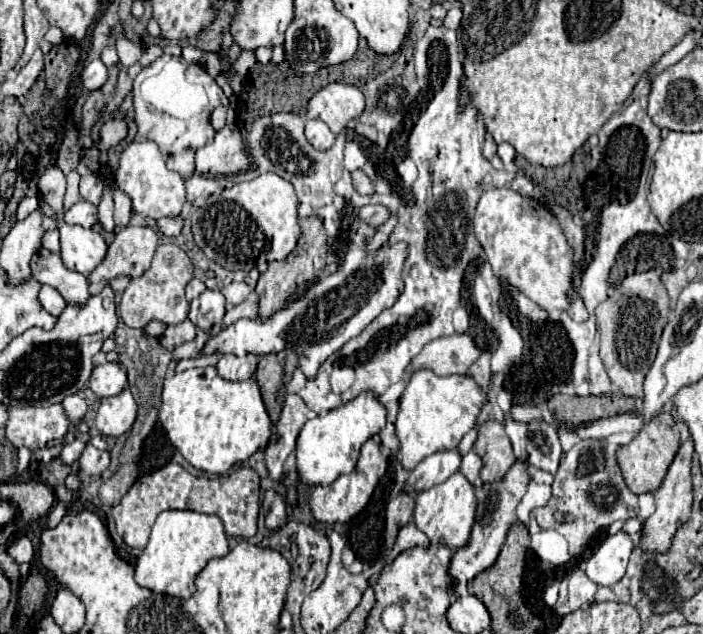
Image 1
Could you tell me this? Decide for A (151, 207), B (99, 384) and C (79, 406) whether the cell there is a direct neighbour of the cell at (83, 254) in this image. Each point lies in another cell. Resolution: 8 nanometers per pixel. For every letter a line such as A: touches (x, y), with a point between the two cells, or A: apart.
A: apart
B: apart
C: apart

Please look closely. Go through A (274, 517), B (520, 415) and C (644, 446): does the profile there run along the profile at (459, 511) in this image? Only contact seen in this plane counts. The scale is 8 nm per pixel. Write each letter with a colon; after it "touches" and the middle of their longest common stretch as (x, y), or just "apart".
A: apart
B: apart
C: apart

